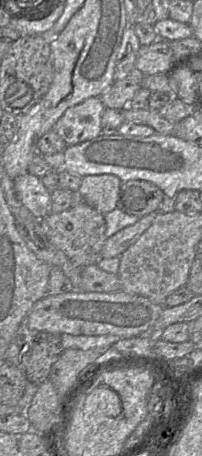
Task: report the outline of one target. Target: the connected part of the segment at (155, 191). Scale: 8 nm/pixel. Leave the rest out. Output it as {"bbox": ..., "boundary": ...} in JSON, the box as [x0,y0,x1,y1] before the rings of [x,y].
{"bbox":[117,180,165,218],"boundary":[[[144,180],[121,181],[117,208],[139,218],[158,212],[165,194],[156,185]]]}

